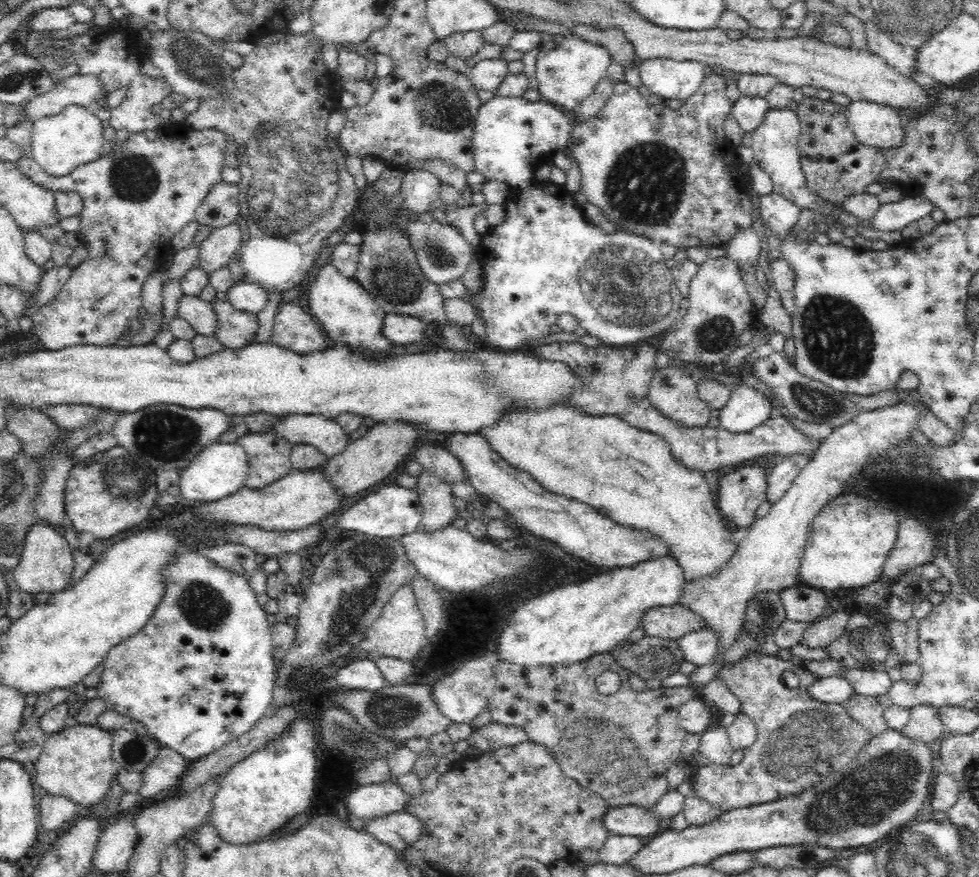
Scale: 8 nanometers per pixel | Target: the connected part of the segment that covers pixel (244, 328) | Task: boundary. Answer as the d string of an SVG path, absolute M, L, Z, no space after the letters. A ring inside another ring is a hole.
M215 300L211 303L216 315L216 337L228 350L240 350L250 343L259 328L257 315L236 310L228 301Z

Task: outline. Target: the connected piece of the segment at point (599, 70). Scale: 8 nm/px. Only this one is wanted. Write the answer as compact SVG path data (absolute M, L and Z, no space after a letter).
M556 36L552 42L540 47L536 65L540 100L568 114L576 110L581 101L594 92L597 84L605 78L607 68L612 65L610 53L606 49L584 42L576 36Z

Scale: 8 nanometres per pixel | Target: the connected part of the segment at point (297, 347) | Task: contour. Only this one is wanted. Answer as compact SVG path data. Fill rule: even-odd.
M283 303L275 313L270 342L301 355L308 354L311 351L323 351L327 349L327 344L319 327L318 322L296 303Z

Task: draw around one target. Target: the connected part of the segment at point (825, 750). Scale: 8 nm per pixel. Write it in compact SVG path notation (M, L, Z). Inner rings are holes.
M752 652L739 661L724 664L714 672L714 678L720 679L728 690L740 703L740 712L748 715L755 722L758 732L756 742L743 750L744 757L737 765L725 767L710 763L698 768L695 778L691 780L692 790L712 806L725 813L738 807L761 805L774 802L781 798L790 797L809 789L810 786L820 782L828 774L846 766L874 737L856 722L842 704L828 704L813 699L806 688L818 676L806 671L801 666L795 666L789 661L768 656L760 652ZM785 670L796 673L799 684L795 688L788 688L781 681L781 674Z

